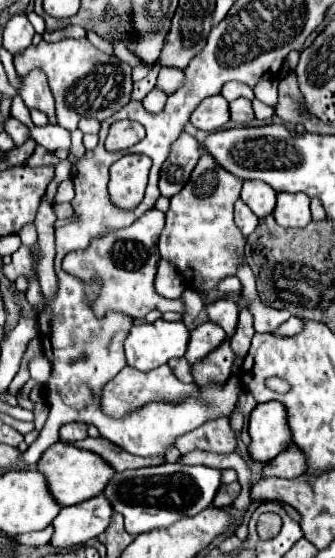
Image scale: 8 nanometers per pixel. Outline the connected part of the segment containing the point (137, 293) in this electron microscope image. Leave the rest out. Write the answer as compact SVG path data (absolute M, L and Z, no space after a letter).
M149 209L141 219L137 219L135 225L127 229L113 231L111 235L107 233L101 239L95 239L87 251L77 251L69 253L65 257L65 271L77 275L79 279L101 279L103 289L99 299L95 301L93 309L97 317L103 317L107 311L121 311L131 315L133 319L143 319L149 311L157 309L161 313L184 311L181 298L165 299L157 295L153 287L153 279L157 273L157 263L159 263L159 249L157 249L157 239L159 233L165 225L165 215L157 209Z

